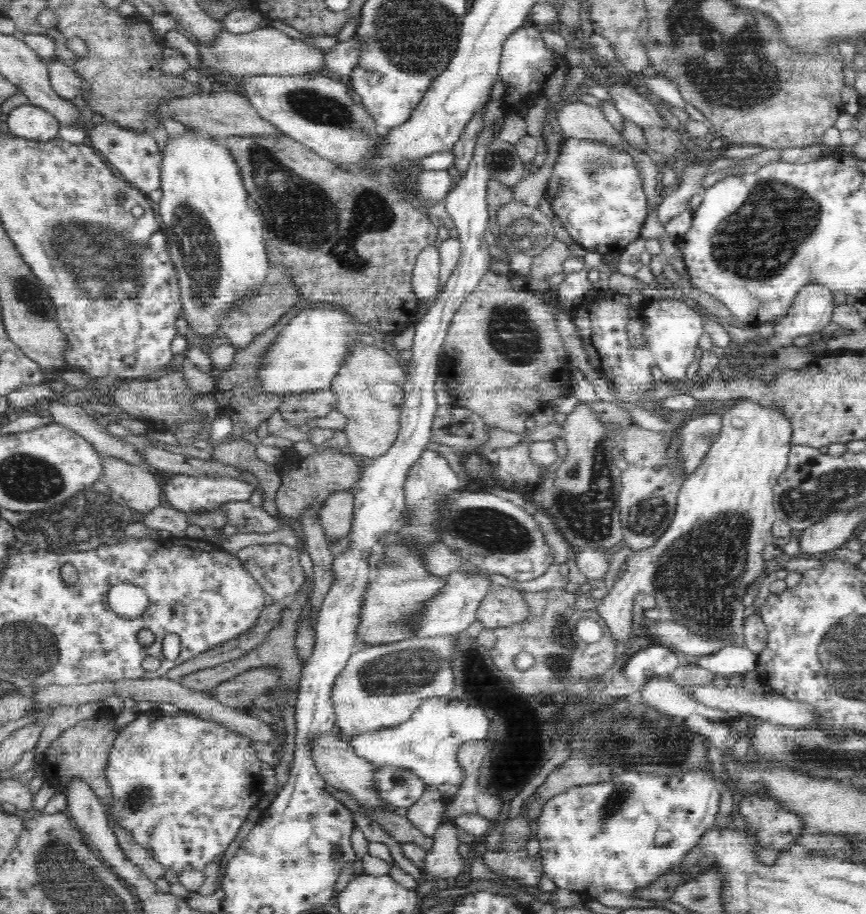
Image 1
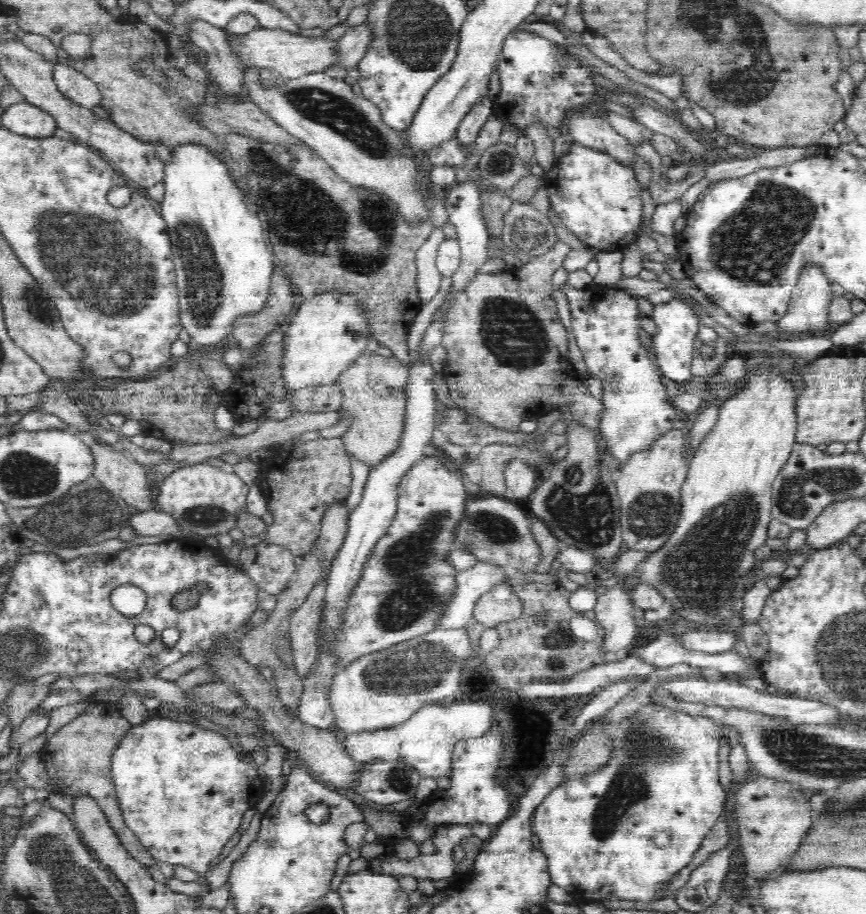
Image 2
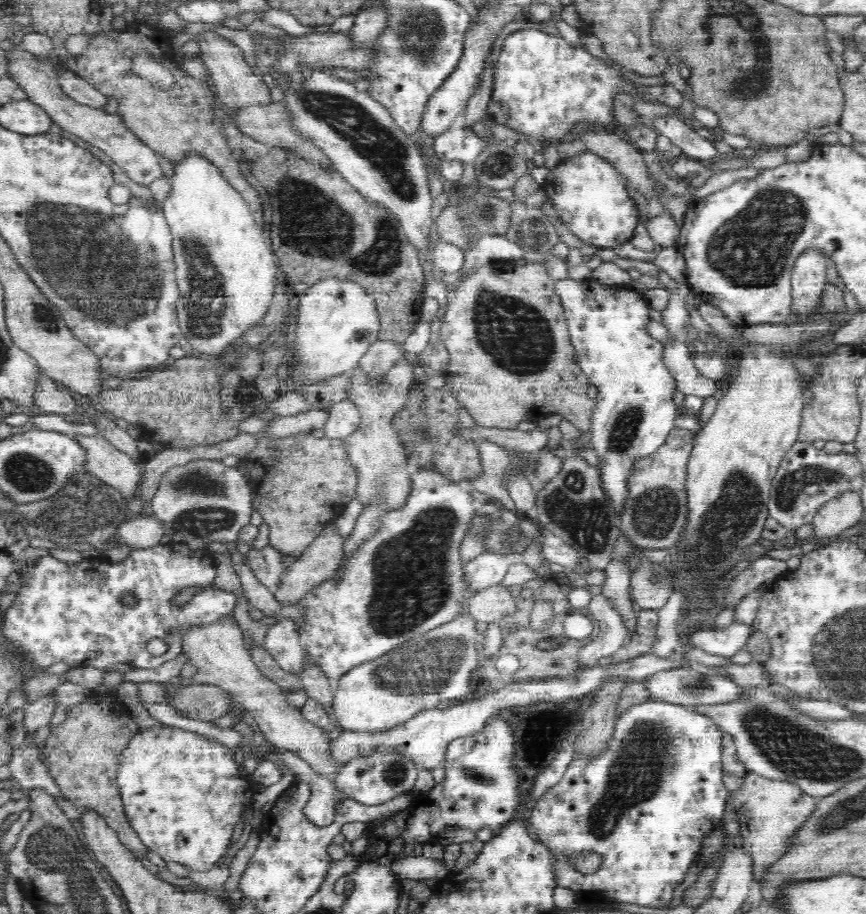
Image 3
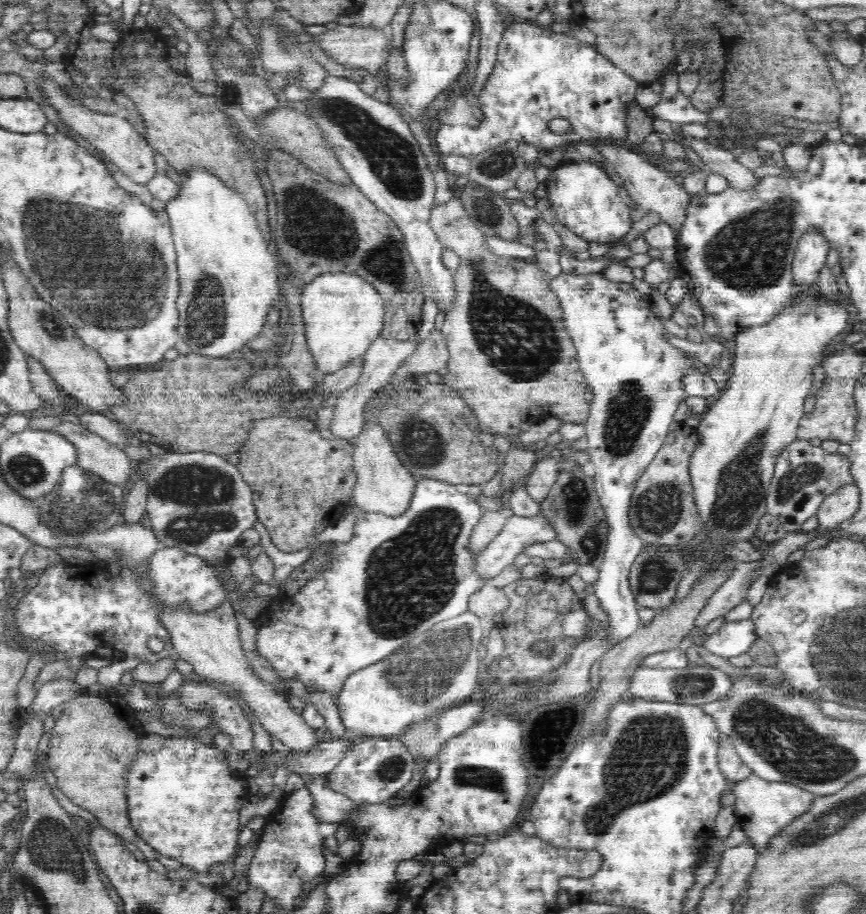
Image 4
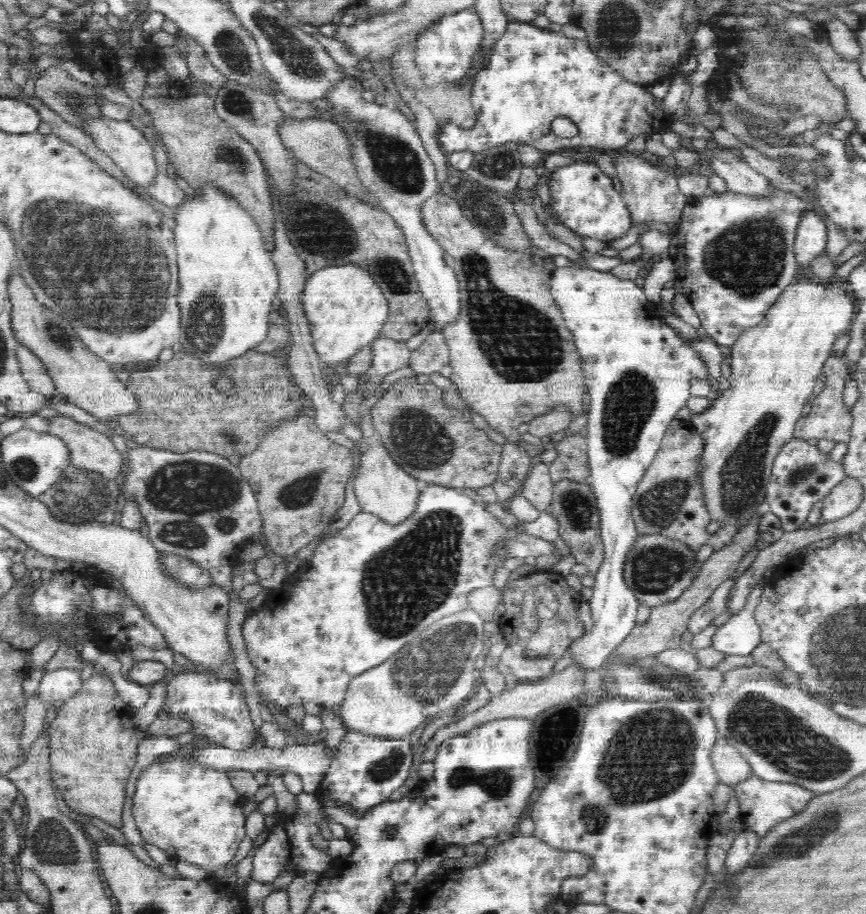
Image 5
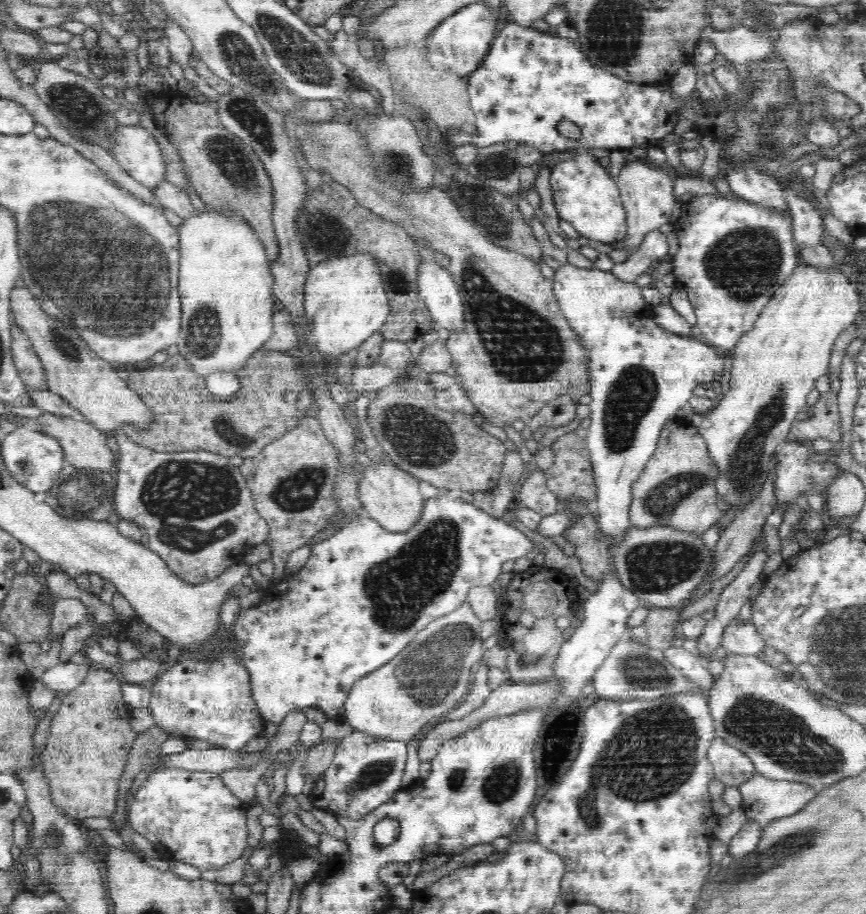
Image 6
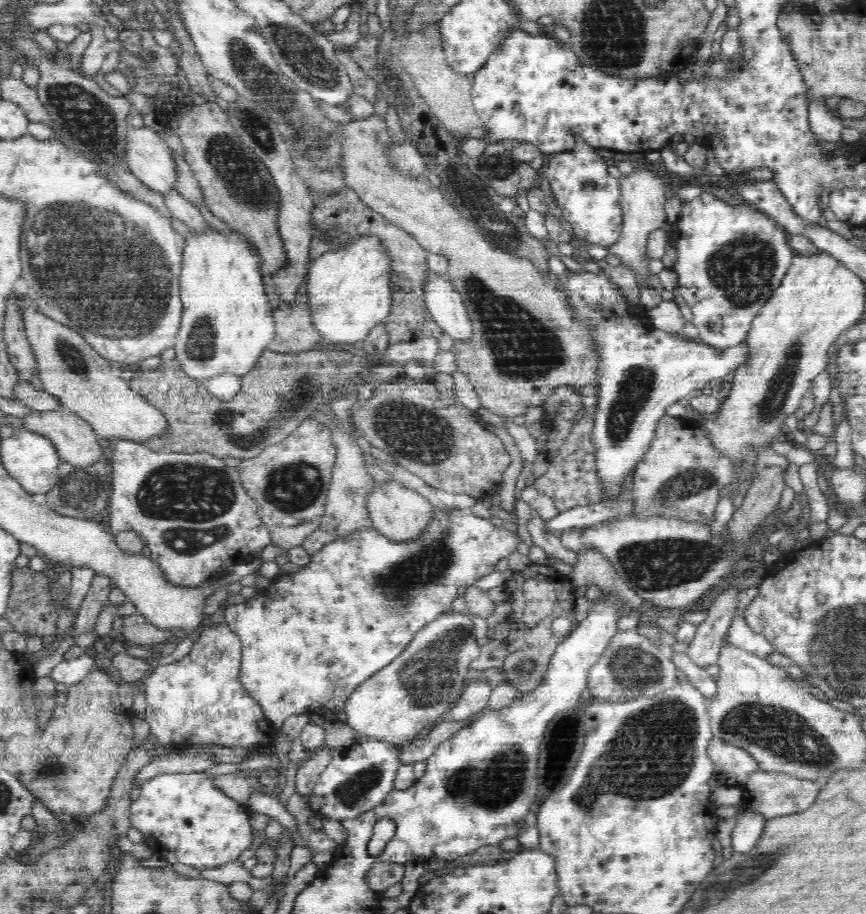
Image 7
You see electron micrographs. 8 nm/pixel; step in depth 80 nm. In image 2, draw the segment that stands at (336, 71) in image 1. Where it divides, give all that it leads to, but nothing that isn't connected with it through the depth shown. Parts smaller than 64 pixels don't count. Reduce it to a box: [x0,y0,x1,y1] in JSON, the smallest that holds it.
[335,20,373,71]

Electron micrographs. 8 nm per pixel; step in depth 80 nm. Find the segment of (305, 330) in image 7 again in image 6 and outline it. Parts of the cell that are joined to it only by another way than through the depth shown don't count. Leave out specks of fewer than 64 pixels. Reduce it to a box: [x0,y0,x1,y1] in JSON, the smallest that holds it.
[261,307,299,352]

